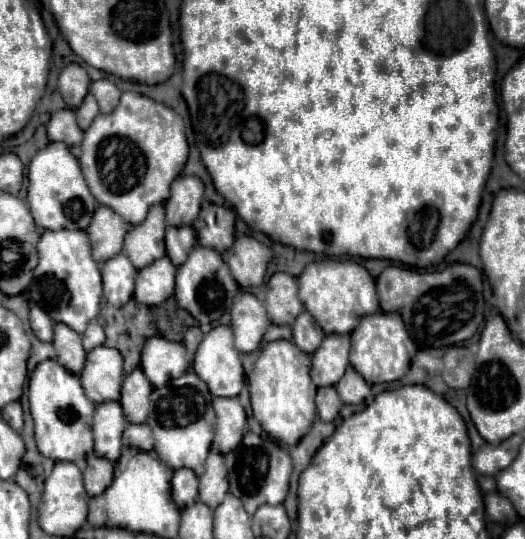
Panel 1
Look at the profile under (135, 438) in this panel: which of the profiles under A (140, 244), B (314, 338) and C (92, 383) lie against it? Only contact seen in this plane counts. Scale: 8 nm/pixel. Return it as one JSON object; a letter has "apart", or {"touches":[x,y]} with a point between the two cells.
{"A":"apart","B":"apart","C":"apart"}

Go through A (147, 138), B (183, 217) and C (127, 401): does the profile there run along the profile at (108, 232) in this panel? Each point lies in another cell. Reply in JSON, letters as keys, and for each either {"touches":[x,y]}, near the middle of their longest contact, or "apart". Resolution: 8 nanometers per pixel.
{"A":{"touches":[115,212]},"B":"apart","C":"apart"}

